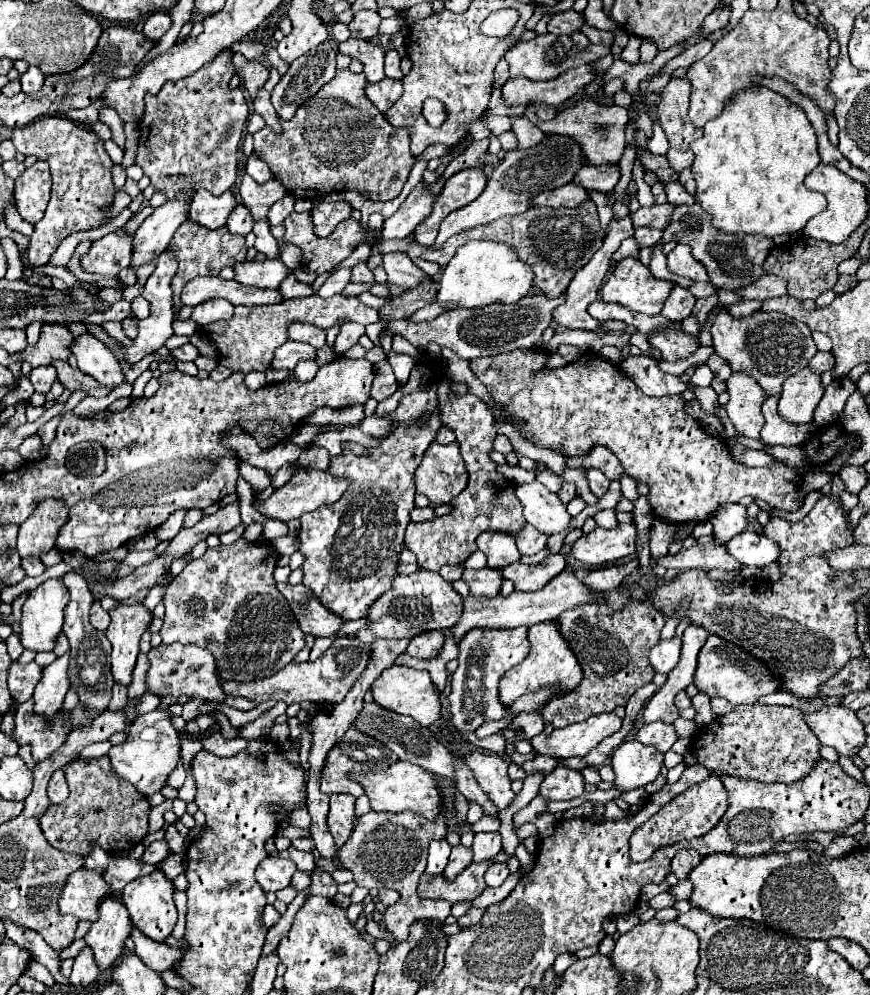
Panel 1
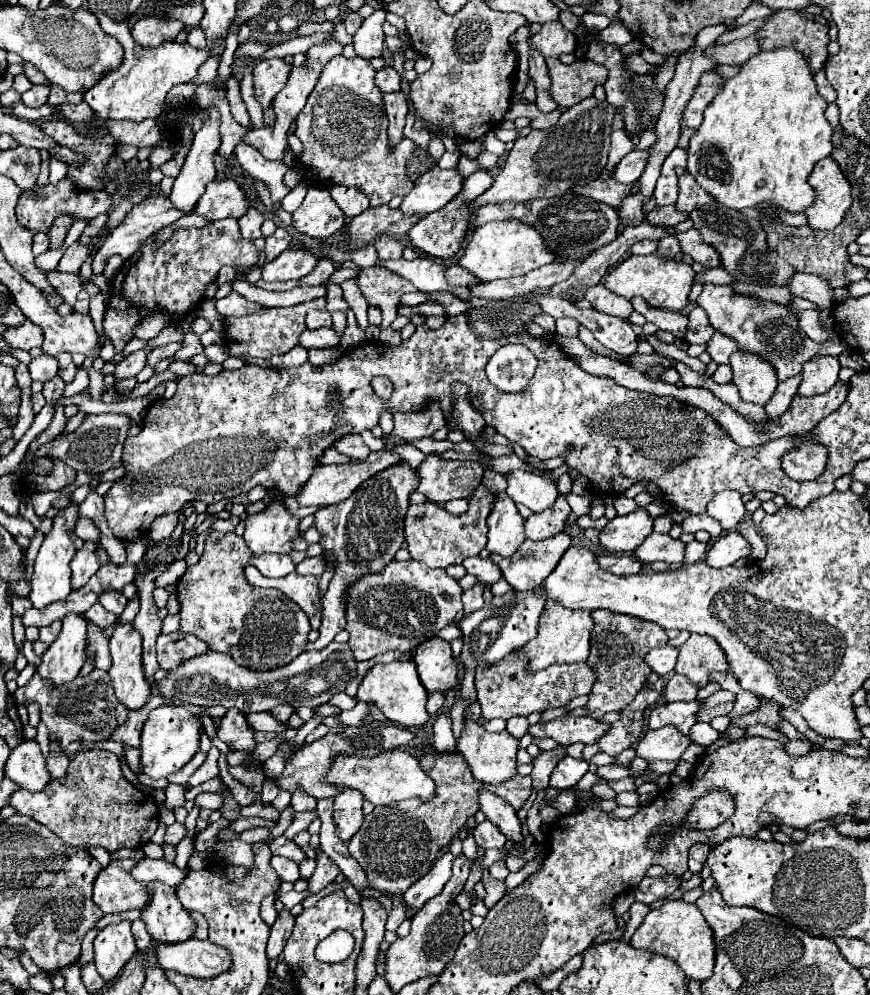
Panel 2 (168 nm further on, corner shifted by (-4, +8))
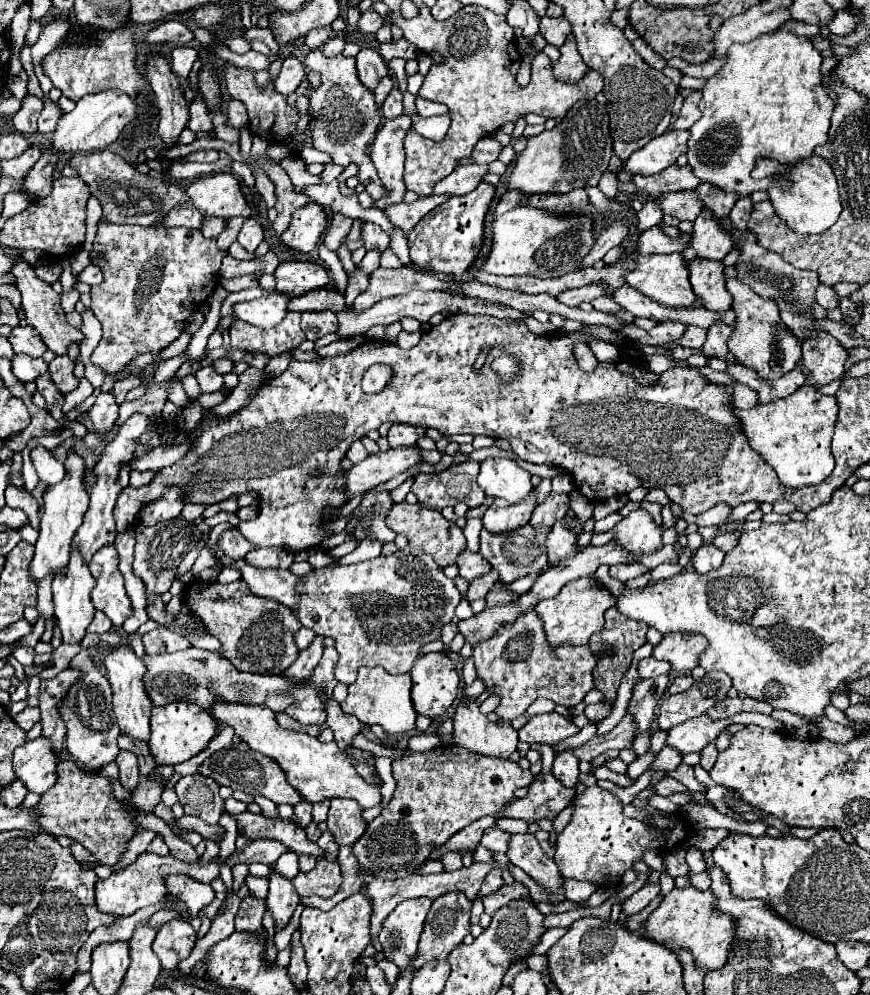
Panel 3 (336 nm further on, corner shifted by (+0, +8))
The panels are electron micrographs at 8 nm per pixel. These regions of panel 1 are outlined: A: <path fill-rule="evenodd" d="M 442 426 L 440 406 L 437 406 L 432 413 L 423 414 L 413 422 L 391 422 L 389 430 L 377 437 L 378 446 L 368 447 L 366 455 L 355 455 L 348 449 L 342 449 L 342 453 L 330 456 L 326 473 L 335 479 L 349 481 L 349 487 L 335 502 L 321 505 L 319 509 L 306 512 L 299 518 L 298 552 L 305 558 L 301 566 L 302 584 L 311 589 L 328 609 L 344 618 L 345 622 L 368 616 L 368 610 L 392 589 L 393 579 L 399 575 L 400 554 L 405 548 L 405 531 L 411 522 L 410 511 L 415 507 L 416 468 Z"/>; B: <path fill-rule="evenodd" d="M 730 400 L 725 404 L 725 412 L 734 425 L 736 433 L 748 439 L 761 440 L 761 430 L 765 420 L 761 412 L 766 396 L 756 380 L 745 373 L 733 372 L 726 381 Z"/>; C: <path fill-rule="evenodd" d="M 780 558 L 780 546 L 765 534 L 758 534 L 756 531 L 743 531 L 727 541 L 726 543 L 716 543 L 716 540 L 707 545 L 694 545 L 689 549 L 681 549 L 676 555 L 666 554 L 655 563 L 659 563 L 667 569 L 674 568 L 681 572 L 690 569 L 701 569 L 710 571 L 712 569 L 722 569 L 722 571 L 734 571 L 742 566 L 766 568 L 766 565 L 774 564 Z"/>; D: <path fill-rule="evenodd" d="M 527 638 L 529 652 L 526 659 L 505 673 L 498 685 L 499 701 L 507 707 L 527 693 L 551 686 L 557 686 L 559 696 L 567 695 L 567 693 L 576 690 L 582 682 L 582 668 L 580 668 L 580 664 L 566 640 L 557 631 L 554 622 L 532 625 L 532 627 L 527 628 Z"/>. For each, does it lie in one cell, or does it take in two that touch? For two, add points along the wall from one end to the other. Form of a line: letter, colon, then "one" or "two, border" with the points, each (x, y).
A: one
B: one
C: two, border (726, 543), (725, 547), (727, 550), (742, 565)
D: one

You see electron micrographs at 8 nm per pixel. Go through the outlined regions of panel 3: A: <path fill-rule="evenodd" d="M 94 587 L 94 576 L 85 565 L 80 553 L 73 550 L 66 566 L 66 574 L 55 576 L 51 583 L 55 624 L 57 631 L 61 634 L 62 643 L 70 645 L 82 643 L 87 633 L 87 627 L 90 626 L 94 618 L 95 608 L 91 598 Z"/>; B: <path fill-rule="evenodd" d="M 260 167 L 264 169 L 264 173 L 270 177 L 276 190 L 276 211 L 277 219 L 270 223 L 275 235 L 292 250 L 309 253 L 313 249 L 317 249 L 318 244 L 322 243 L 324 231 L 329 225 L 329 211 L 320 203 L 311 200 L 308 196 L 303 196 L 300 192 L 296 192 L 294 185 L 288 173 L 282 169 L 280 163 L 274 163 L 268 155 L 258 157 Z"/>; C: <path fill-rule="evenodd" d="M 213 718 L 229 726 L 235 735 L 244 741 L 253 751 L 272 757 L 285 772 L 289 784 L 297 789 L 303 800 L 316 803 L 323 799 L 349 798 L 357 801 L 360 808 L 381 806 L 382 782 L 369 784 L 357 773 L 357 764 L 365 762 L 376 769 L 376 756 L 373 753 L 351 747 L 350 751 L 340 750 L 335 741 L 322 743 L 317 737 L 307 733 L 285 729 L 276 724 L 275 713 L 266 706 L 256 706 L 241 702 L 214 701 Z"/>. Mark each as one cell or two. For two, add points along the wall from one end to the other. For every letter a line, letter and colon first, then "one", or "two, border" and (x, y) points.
A: one
B: two, border (310, 201), (301, 206), (291, 216), (287, 227), (280, 236)
C: one

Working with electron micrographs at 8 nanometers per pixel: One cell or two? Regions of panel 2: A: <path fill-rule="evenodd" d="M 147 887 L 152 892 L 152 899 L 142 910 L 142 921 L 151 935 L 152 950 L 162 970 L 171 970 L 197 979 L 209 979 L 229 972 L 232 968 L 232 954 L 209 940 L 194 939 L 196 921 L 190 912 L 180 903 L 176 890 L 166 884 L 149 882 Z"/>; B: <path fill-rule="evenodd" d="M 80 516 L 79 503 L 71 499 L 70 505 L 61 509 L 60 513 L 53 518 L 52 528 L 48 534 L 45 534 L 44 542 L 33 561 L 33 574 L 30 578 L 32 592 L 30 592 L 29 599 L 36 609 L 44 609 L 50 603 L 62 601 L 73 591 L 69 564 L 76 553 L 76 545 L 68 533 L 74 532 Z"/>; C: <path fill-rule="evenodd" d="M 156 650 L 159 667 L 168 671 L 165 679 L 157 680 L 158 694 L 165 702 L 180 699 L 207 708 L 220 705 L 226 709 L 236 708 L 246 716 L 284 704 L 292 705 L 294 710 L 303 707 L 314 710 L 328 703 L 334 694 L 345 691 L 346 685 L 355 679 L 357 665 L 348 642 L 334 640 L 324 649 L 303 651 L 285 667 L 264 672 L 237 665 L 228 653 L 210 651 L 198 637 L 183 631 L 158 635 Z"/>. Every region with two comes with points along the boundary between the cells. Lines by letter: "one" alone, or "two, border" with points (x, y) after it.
A: two, border (193, 938), (179, 943), (153, 942)
B: one
C: two, border (209, 650), (185, 657), (178, 664), (167, 670)

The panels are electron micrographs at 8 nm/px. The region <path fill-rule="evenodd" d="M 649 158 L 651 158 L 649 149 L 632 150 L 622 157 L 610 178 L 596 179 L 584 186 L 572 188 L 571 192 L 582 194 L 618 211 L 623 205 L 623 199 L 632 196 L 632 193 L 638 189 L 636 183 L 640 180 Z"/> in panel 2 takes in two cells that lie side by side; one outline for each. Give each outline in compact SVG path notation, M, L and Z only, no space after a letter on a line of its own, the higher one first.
M632 150L625 157L622 157L620 164L616 166L614 174L616 181L625 184L637 183L642 176L649 158L651 158L651 150Z
M610 176L610 178L605 178L605 180L599 178L584 186L572 188L571 192L582 194L584 197L609 205L618 211L623 205L623 199L632 196L632 193L637 189L636 183L625 184L616 181L616 178Z

